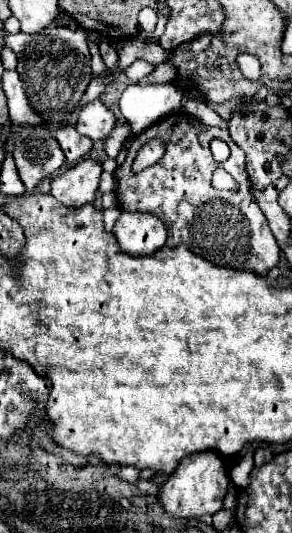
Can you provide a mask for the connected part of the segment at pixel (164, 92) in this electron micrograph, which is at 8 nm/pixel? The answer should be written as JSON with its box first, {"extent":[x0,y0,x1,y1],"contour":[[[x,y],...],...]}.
{"extent":[119,84,183,136],"contour":[[[129,84],[121,92],[119,108],[125,120],[131,124],[133,134],[139,136],[167,114],[179,110],[181,100],[183,96],[175,84]]]}

